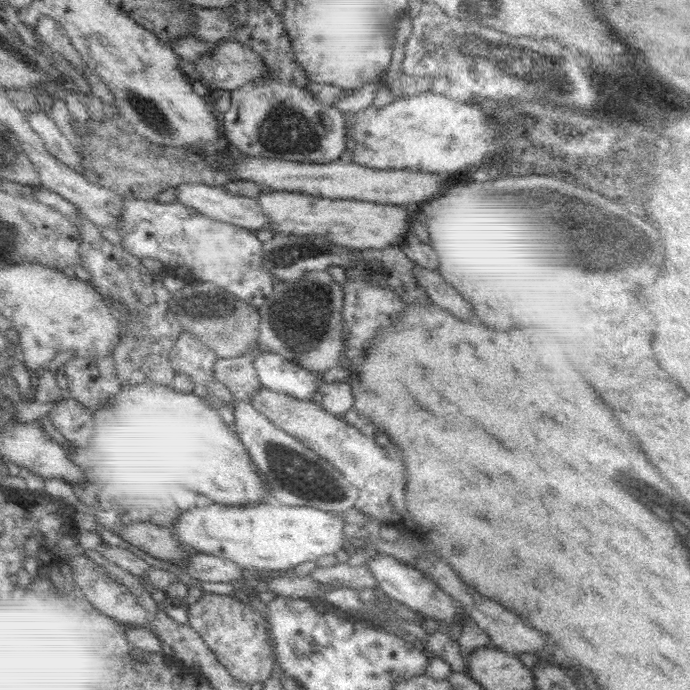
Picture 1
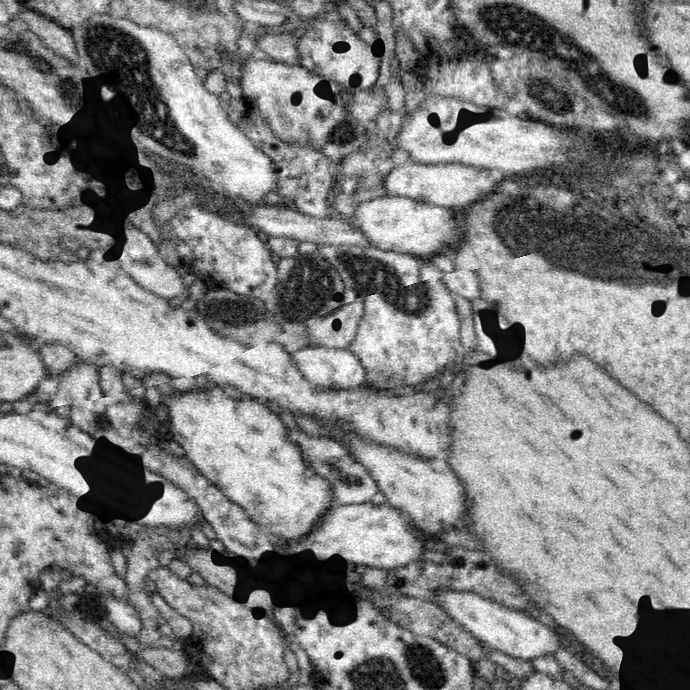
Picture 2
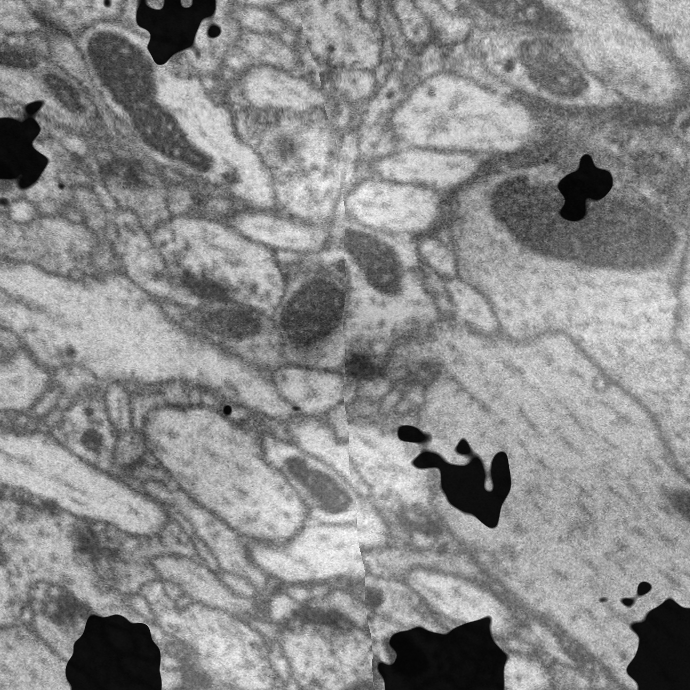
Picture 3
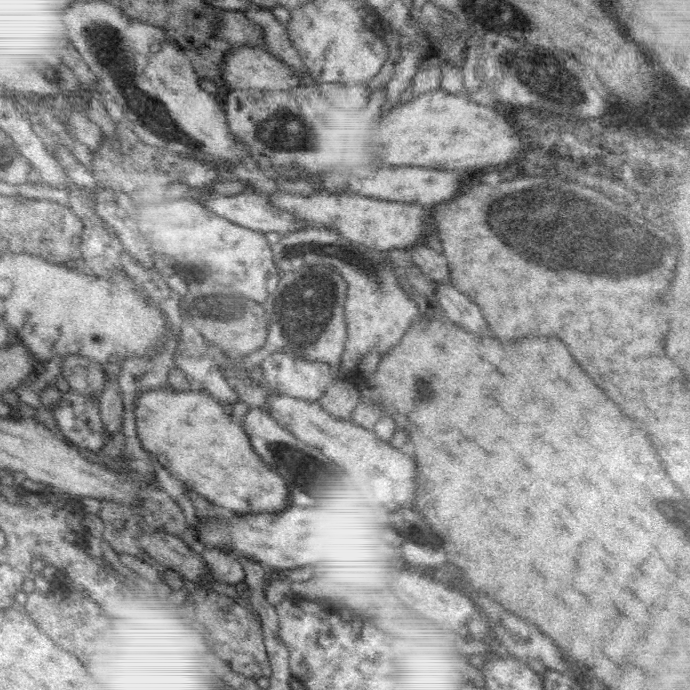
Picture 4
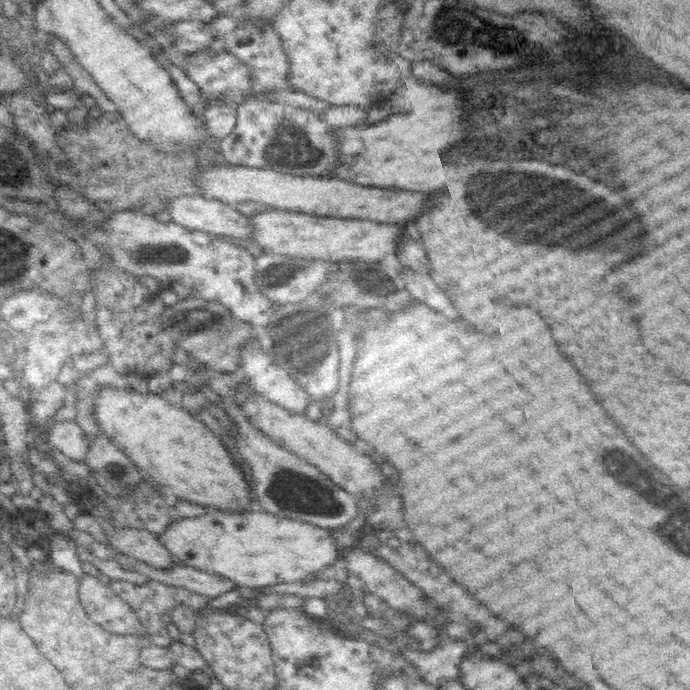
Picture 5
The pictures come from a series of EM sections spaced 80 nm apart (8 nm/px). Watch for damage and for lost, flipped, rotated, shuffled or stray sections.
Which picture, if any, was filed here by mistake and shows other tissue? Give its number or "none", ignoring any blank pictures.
none

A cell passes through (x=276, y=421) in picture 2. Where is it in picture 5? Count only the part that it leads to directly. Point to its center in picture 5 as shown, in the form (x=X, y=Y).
(x=177, y=450)

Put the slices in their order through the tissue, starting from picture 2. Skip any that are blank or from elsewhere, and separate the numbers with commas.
2, 3, 4, 1, 5

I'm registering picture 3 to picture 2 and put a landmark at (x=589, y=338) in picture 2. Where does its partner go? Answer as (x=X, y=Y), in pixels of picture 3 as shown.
(x=576, y=326)

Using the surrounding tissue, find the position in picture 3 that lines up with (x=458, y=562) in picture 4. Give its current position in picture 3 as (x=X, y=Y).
(x=456, y=547)

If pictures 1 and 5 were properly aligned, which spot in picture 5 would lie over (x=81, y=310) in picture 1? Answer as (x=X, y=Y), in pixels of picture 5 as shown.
(x=86, y=326)

